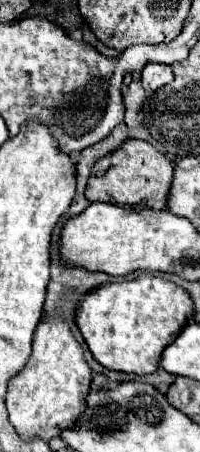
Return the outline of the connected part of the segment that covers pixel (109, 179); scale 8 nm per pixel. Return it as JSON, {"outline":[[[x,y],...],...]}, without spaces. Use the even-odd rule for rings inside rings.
{"outline":[[[127,139],[119,149],[111,151],[93,165],[85,197],[89,201],[105,201],[117,207],[163,209],[173,181],[171,177],[173,177],[173,165],[163,153],[159,153],[147,141]]]}

